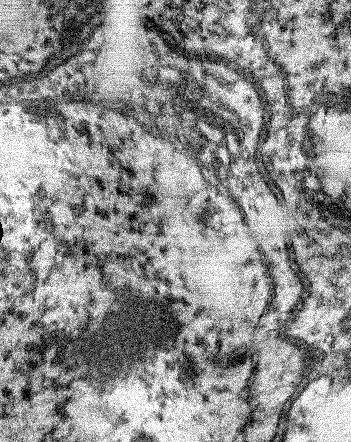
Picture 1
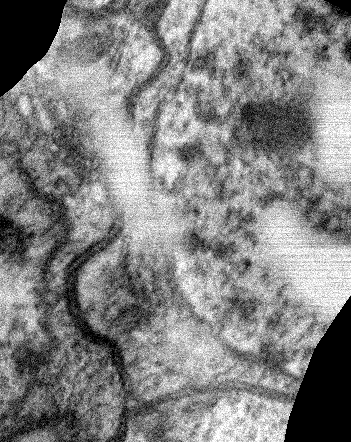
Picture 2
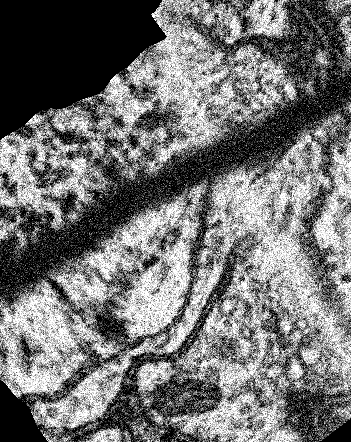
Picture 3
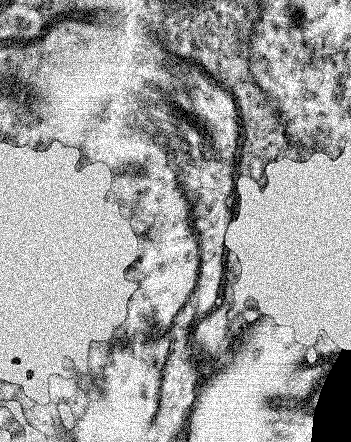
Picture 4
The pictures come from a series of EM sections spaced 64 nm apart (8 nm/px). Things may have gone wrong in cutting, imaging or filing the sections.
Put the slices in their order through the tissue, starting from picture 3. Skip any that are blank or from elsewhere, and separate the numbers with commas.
3, 4, 1, 2

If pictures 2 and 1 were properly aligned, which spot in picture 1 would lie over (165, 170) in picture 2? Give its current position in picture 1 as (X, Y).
(239, 243)

